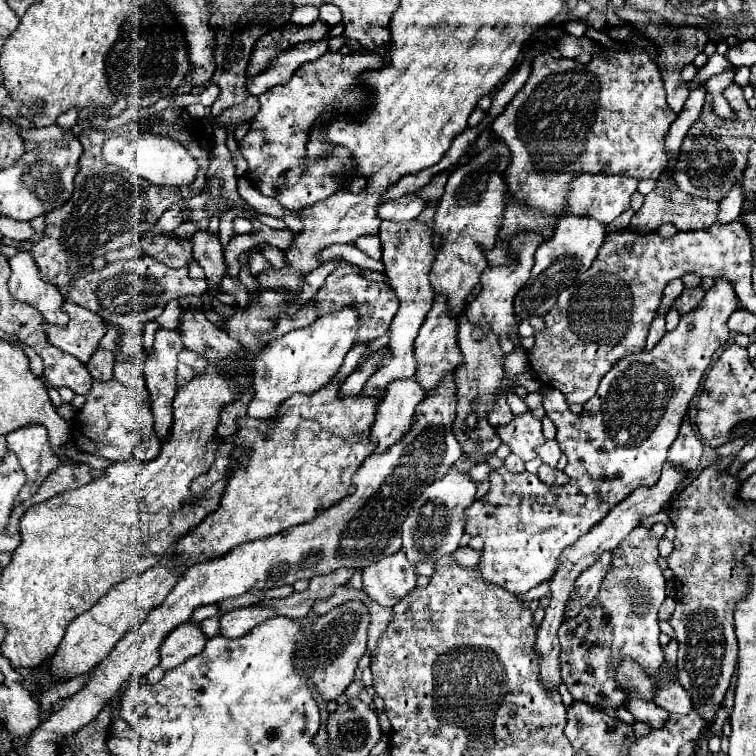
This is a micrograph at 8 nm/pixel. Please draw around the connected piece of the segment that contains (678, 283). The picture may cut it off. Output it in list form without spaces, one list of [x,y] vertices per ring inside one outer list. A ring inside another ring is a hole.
[[[680,278],[671,281],[664,289],[663,298],[658,309],[658,313],[666,315],[674,299],[679,297],[683,290],[684,285]]]

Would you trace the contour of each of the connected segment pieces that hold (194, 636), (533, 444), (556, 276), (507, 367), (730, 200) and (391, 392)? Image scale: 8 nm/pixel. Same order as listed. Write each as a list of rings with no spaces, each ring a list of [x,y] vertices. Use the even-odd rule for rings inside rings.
[[[182,623],[160,645],[160,667],[170,671],[192,655],[198,655],[206,643],[206,635],[196,623]]]
[[[532,411],[516,415],[508,425],[498,427],[496,433],[500,435],[502,443],[510,445],[512,453],[524,461],[536,459],[536,447],[546,441],[542,435],[542,423],[532,415]]]
[[[566,213],[562,219],[558,219],[554,235],[546,239],[534,253],[534,267],[530,279],[524,283],[522,291],[518,291],[514,299],[516,315],[526,319],[528,315],[540,317],[546,311],[550,311],[558,295],[564,289],[572,287],[578,281],[578,277],[592,265],[604,239],[606,239],[606,225],[602,225],[596,219],[590,219],[586,215],[572,215],[572,213]]]
[[[512,349],[506,357],[504,357],[504,371],[508,379],[514,379],[526,371],[530,371],[528,367],[528,359],[526,359],[526,351],[524,349]]]
[[[738,185],[738,187],[734,187],[734,191],[730,191],[730,193],[722,199],[720,211],[718,211],[718,215],[716,215],[716,221],[722,223],[722,225],[732,223],[734,219],[738,219],[740,211],[742,211],[742,189],[740,189],[740,185]]]
[[[416,377],[396,379],[388,383],[386,399],[380,403],[374,431],[370,431],[370,437],[374,439],[374,443],[378,443],[376,451],[384,451],[386,447],[394,445],[394,441],[402,439],[402,435],[410,427],[414,407],[422,399],[424,389],[416,381]]]

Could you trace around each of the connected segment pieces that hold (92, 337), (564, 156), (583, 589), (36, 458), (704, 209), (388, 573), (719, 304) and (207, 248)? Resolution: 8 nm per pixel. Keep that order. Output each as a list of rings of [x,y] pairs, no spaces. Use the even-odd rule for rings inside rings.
[[[64,303],[62,311],[70,317],[68,325],[56,327],[44,321],[42,327],[46,331],[46,337],[54,347],[62,349],[64,353],[70,353],[80,363],[88,363],[90,355],[106,333],[106,323],[92,311],[72,303]]]
[[[606,49],[606,55],[594,55],[588,63],[580,63],[576,59],[554,59],[548,53],[540,53],[532,63],[532,71],[530,71],[528,81],[516,93],[516,97],[506,105],[506,109],[494,119],[492,129],[500,139],[506,141],[506,145],[508,145],[508,149],[512,153],[512,163],[504,171],[504,181],[508,185],[510,197],[516,203],[524,205],[524,207],[532,207],[532,209],[542,211],[542,215],[546,219],[558,219],[562,207],[566,207],[572,179],[576,179],[576,177],[580,177],[584,173],[588,173],[588,175],[598,175],[598,173],[604,173],[604,175],[628,175],[628,177],[634,177],[634,179],[654,179],[656,181],[660,177],[660,173],[668,167],[668,159],[666,159],[666,153],[664,153],[664,141],[662,139],[664,139],[664,135],[666,135],[666,131],[668,131],[668,127],[670,127],[670,123],[674,119],[676,119],[676,113],[666,103],[666,93],[664,93],[664,87],[662,87],[660,71],[658,71],[656,63],[652,61],[650,53],[646,49],[634,49],[634,51],[632,49],[626,49],[626,51]]]
[[[604,551],[604,555],[600,555],[594,565],[590,565],[590,569],[586,569],[578,579],[578,599],[586,599],[586,603],[590,603],[602,585],[602,577],[608,573],[608,567],[612,563],[612,551]]]
[[[30,423],[30,425],[24,425],[16,431],[12,431],[10,435],[6,435],[6,441],[8,441],[8,447],[16,453],[18,457],[18,463],[22,465],[22,469],[26,471],[28,475],[28,483],[26,483],[26,489],[32,489],[32,493],[36,493],[40,489],[40,485],[44,483],[44,479],[60,465],[64,463],[88,463],[92,469],[102,469],[106,463],[112,463],[108,459],[102,459],[102,457],[94,457],[94,455],[84,455],[84,453],[78,453],[76,449],[68,447],[68,445],[62,445],[62,455],[58,455],[52,447],[50,447],[50,439],[48,439],[48,431],[44,425],[40,423]]]
[[[660,177],[656,183],[656,189],[650,195],[646,195],[644,205],[630,221],[630,227],[628,227],[630,231],[650,233],[650,231],[656,231],[656,227],[662,223],[672,223],[680,231],[698,231],[698,229],[706,229],[714,223],[714,211],[718,211],[718,203],[688,197],[682,191],[678,191],[674,181],[672,183],[666,183],[666,181],[668,181],[666,177]]]
[[[400,549],[398,553],[366,567],[362,571],[362,579],[364,591],[372,601],[384,607],[392,607],[416,587],[418,573],[416,563],[408,561],[404,551]]]
[[[716,277],[714,287],[706,291],[706,297],[700,301],[700,305],[690,313],[682,315],[678,327],[666,333],[654,345],[654,349],[644,349],[638,355],[626,355],[624,359],[614,363],[614,367],[602,379],[598,393],[584,403],[580,415],[574,415],[568,409],[566,399],[560,397],[558,389],[542,389],[542,393],[546,395],[546,415],[554,421],[558,429],[556,439],[560,441],[564,455],[568,457],[566,475],[570,477],[570,483],[564,487],[544,485],[536,475],[516,475],[506,471],[506,467],[500,467],[490,473],[490,491],[468,507],[464,527],[466,533],[480,535],[484,539],[484,557],[478,569],[482,571],[482,577],[488,583],[500,585],[514,595],[522,595],[532,587],[540,585],[542,581],[548,581],[560,567],[560,555],[566,547],[574,545],[582,535],[586,535],[594,525],[598,525],[612,511],[612,507],[626,499],[636,487],[650,487],[660,479],[666,453],[670,449],[670,443],[678,435],[678,427],[688,411],[688,403],[698,391],[700,381],[712,363],[712,355],[728,341],[730,333],[726,321],[734,309],[736,299],[732,285],[726,279]]]
[[[196,231],[190,237],[190,241],[192,241],[192,247],[194,247],[194,259],[206,271],[206,279],[212,281],[214,291],[218,291],[220,279],[226,273],[224,253],[222,253],[222,245],[220,245],[218,237],[212,235],[210,231]]]

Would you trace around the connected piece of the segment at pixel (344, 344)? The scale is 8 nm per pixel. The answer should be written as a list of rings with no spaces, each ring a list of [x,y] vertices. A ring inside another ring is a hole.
[[[348,305],[334,313],[320,315],[312,325],[296,329],[278,337],[266,345],[262,359],[254,371],[254,397],[248,405],[248,415],[256,419],[270,419],[276,415],[278,403],[290,397],[292,393],[312,393],[318,387],[326,385],[340,369],[346,353],[356,341],[360,329],[360,315],[356,307]]]

